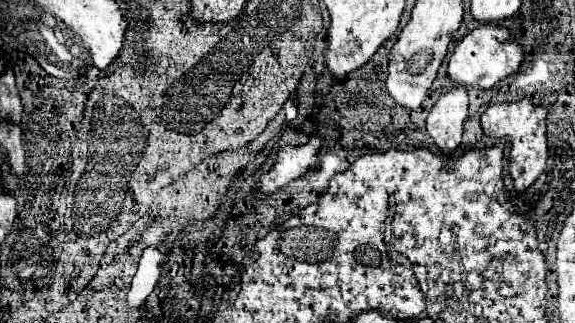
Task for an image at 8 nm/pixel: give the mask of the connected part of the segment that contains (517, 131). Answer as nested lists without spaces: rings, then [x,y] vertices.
[[[531,99],[491,105],[481,117],[481,125],[483,125],[485,135],[489,135],[491,139],[509,139],[509,145],[511,145],[509,173],[513,177],[517,193],[522,193],[529,185],[533,185],[537,181],[537,177],[545,171],[547,157],[549,157],[547,135],[545,135],[545,131],[547,131],[545,117],[547,117],[547,109],[541,105],[533,105]]]

